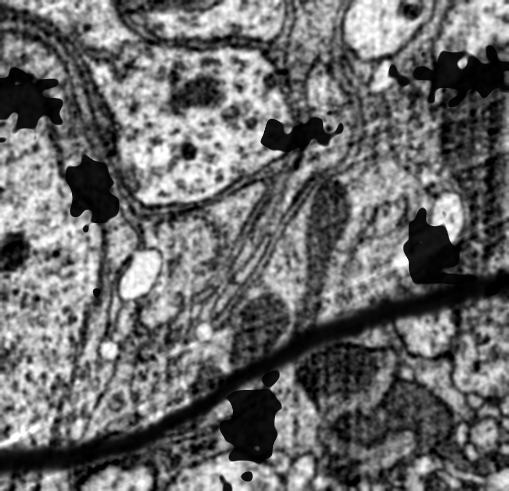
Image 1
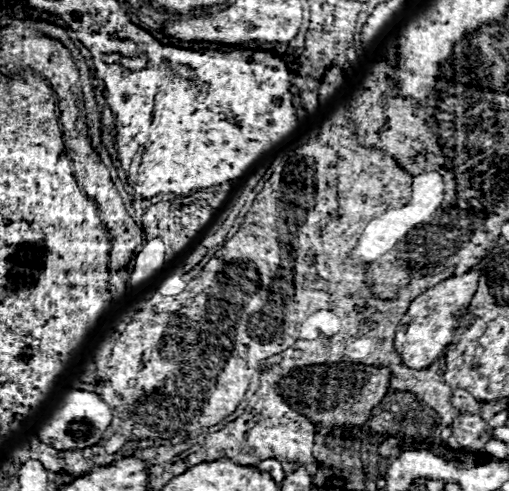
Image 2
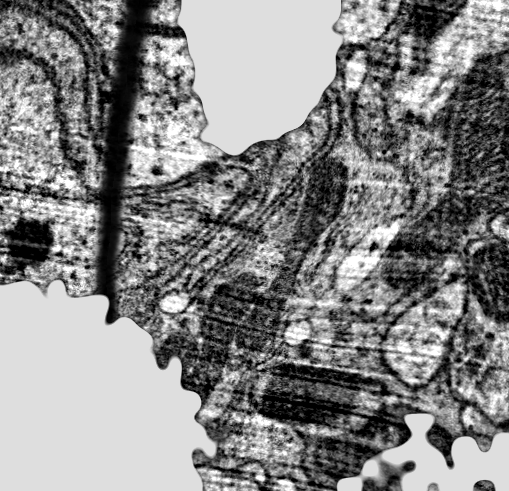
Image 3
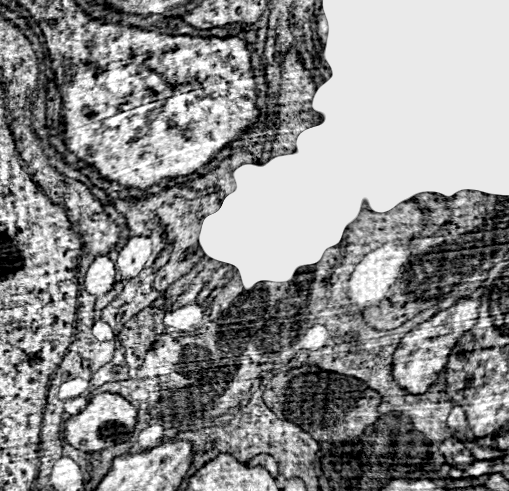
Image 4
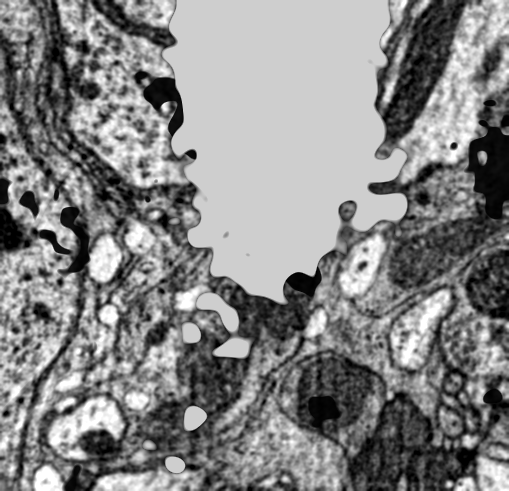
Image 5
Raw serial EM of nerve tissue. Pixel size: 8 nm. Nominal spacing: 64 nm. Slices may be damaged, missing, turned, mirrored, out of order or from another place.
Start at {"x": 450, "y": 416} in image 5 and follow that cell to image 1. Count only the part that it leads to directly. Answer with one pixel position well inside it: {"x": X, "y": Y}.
{"x": 485, "y": 436}

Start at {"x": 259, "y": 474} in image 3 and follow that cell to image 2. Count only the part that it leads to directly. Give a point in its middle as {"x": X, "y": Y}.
{"x": 271, "y": 466}

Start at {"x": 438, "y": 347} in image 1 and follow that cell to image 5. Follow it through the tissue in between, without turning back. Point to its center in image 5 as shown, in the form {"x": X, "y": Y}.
{"x": 412, "y": 336}

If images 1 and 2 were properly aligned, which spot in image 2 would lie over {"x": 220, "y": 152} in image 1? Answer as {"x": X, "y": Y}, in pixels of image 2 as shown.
{"x": 221, "y": 149}

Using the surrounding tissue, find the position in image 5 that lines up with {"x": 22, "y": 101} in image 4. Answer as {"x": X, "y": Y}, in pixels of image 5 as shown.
{"x": 36, "y": 73}

